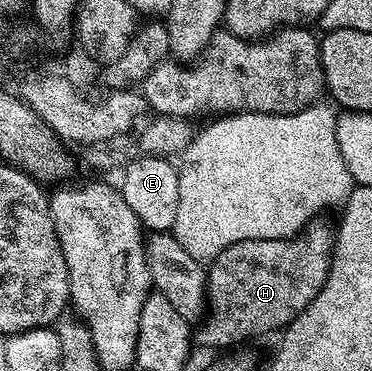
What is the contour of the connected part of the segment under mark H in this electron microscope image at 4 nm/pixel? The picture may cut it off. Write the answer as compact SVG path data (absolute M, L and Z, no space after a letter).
M315 221L310 223L300 235L296 235L292 239L249 239L248 241L236 241L236 245L228 245L228 249L221 251L209 264L206 272L206 302L208 304L208 310L201 320L200 326L202 326L202 328L200 328L199 331L197 328L197 342L199 339L206 347L230 347L228 349L234 349L239 345L249 344L246 342L248 342L249 339L256 338L257 335L266 335L269 331L278 333L289 327L290 322L318 296L330 272L330 258L334 256L334 237L336 231L331 224L329 227L328 224L322 222L323 221Z

